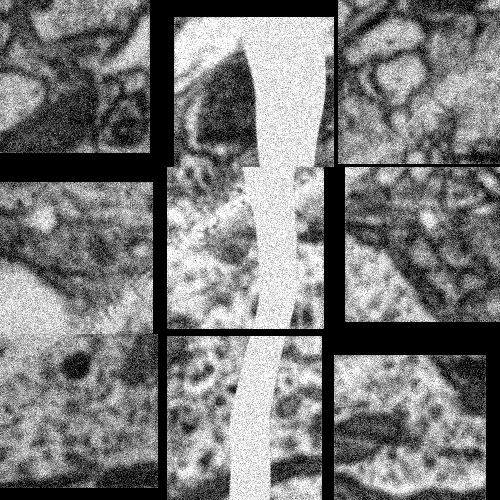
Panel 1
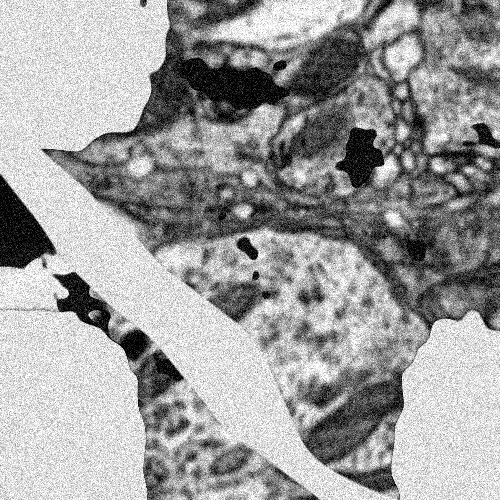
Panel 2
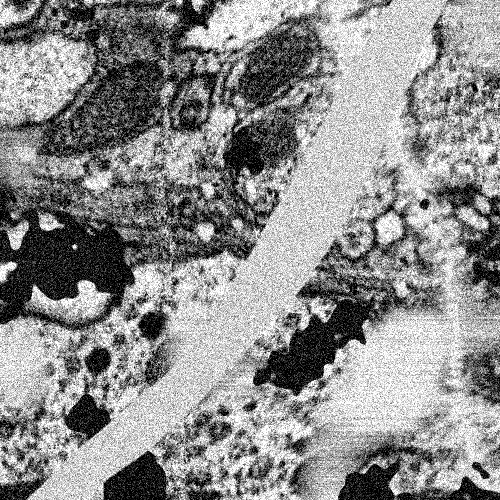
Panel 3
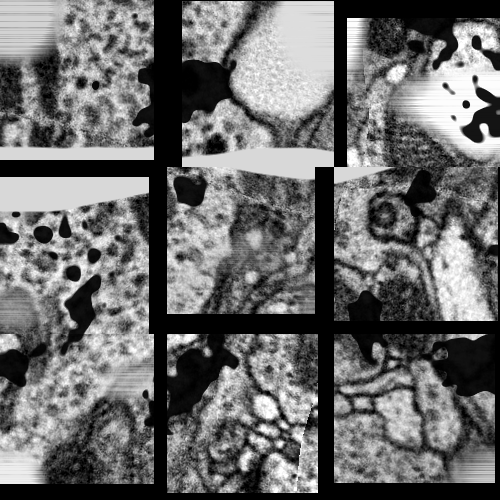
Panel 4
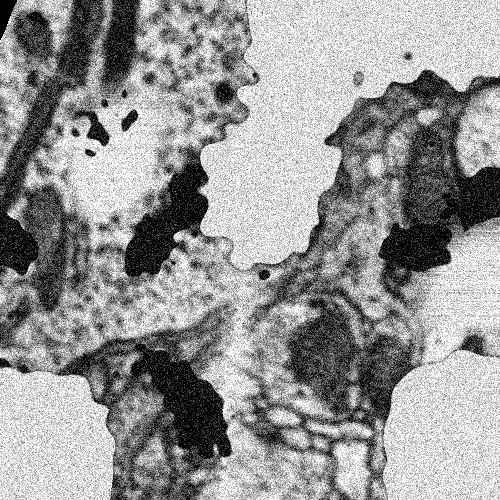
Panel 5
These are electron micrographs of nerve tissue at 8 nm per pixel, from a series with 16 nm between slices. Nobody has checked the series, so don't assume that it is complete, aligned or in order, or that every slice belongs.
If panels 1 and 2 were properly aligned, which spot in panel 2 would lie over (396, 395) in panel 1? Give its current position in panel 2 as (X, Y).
(394, 357)

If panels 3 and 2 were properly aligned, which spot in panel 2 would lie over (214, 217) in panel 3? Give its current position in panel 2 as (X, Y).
(254, 200)

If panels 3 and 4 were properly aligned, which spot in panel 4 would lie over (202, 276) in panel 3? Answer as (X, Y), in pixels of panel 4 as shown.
(215, 216)

